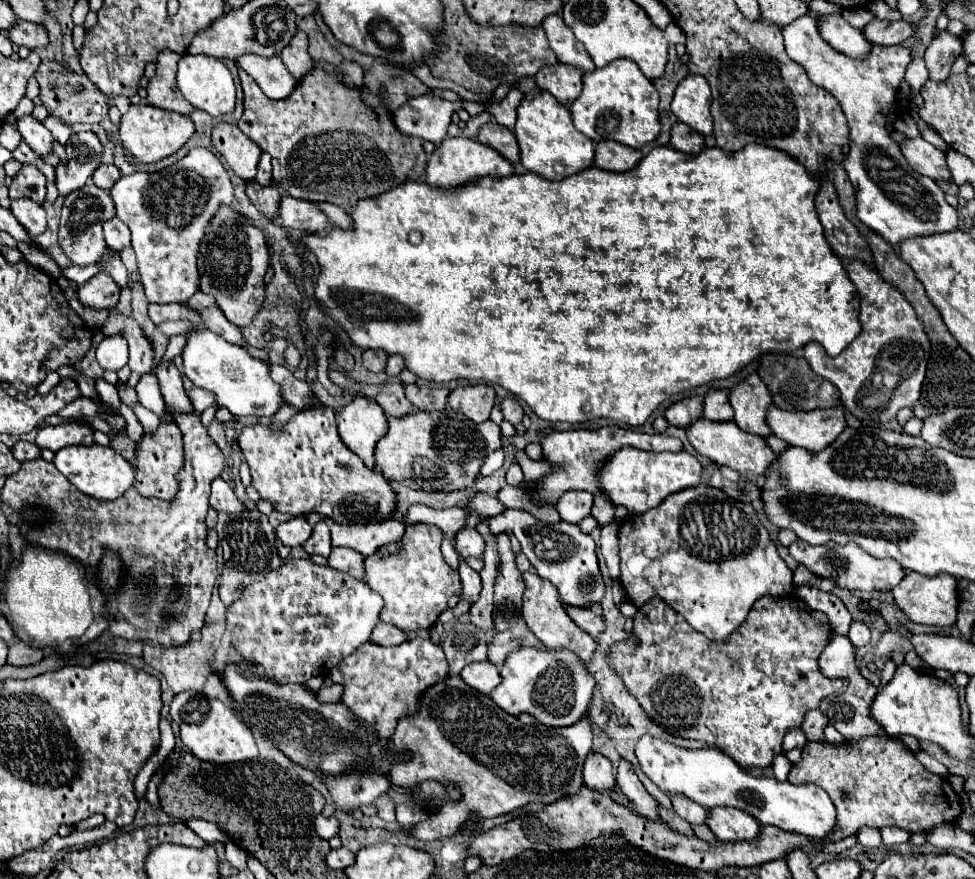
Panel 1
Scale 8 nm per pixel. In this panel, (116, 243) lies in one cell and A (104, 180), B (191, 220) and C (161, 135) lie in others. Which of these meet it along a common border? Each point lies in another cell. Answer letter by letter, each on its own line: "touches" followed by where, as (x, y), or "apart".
A: apart
B: touches (126, 225)
C: apart

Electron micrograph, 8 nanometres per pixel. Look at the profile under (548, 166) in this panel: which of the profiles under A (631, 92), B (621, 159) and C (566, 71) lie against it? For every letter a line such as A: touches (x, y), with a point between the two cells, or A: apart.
A: touches (579, 129)
B: touches (593, 153)
C: touches (553, 96)

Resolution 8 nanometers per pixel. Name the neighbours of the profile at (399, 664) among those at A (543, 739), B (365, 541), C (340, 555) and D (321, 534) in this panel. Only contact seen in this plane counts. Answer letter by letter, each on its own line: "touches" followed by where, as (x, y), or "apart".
A: touches (417, 705)
B: apart
C: apart
D: apart

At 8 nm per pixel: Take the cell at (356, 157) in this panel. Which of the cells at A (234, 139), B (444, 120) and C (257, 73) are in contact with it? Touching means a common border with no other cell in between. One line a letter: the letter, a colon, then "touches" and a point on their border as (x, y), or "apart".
A: touches (248, 137)
B: touches (404, 133)
C: touches (260, 86)

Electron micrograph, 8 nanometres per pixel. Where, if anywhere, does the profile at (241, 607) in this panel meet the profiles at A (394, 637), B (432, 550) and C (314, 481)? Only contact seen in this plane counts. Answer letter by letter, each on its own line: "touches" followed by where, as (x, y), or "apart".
A: touches (372, 630)
B: touches (379, 596)
C: apart

